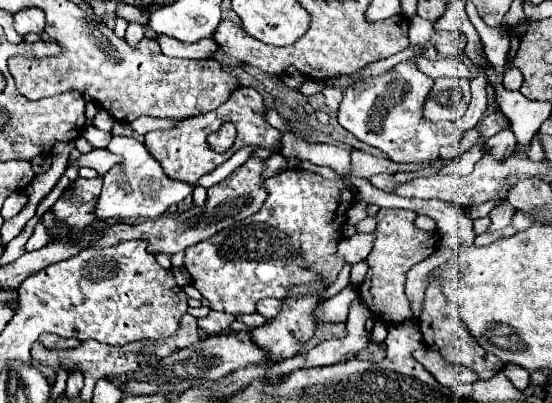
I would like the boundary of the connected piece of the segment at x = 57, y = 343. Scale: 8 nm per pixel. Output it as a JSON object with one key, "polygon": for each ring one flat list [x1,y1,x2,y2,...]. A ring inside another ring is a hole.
{"polygon":[[42,334,38,338,40,344,44,344,48,350,70,350,70,348,76,348,80,344,80,340,72,340,72,338,60,338,56,334]]}

